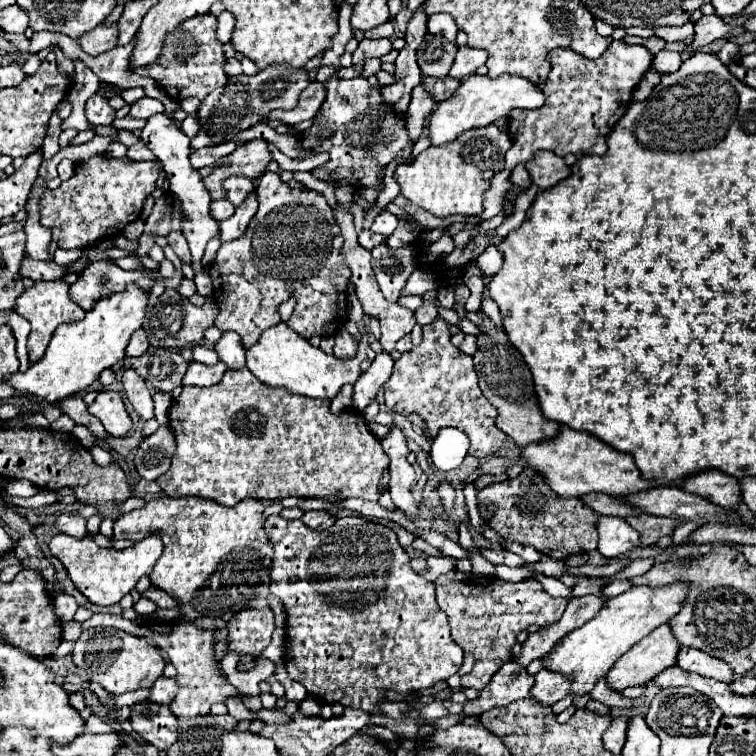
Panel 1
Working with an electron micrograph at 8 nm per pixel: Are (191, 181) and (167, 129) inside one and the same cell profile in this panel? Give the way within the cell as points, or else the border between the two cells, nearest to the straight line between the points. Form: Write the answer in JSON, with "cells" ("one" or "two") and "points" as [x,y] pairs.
{"cells":"one","points":[[189,182],[181,158]]}

